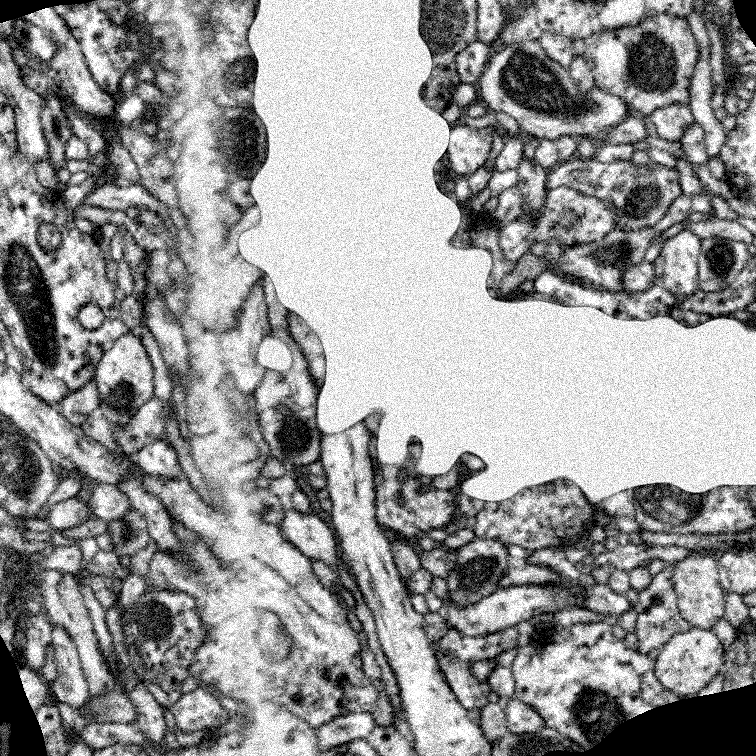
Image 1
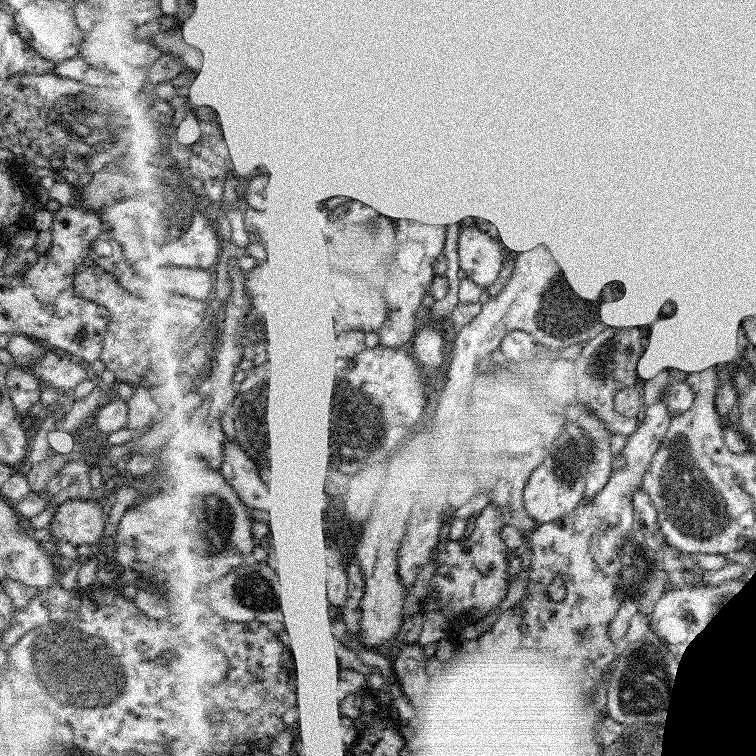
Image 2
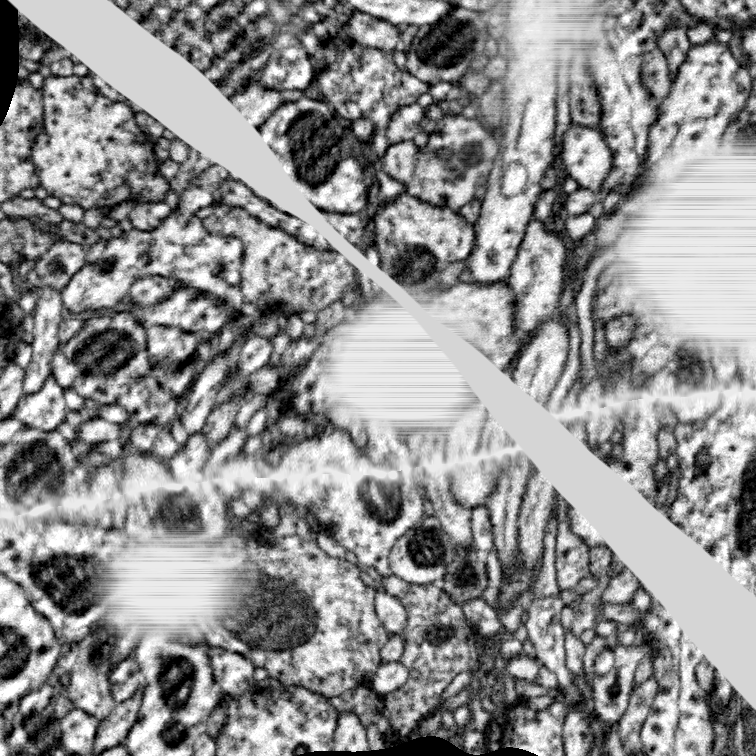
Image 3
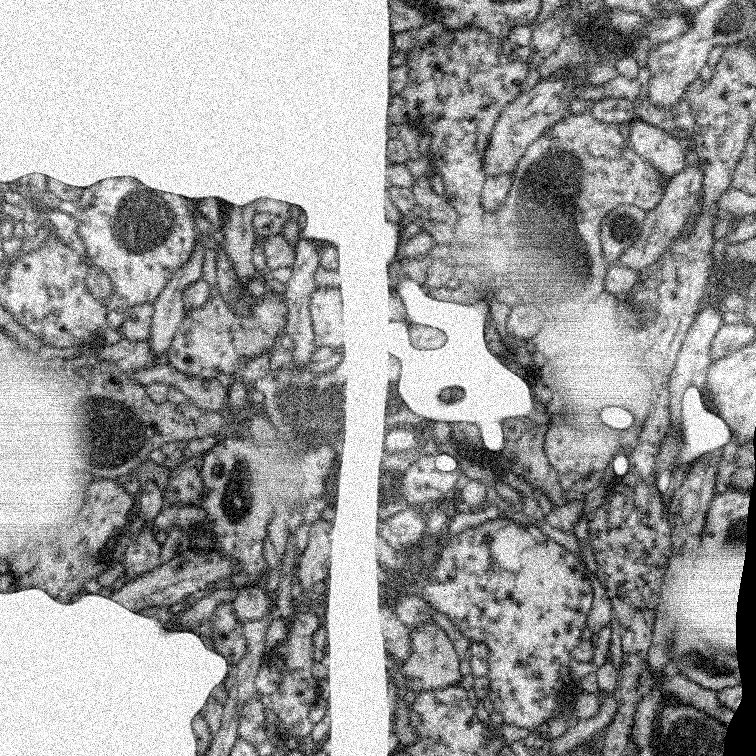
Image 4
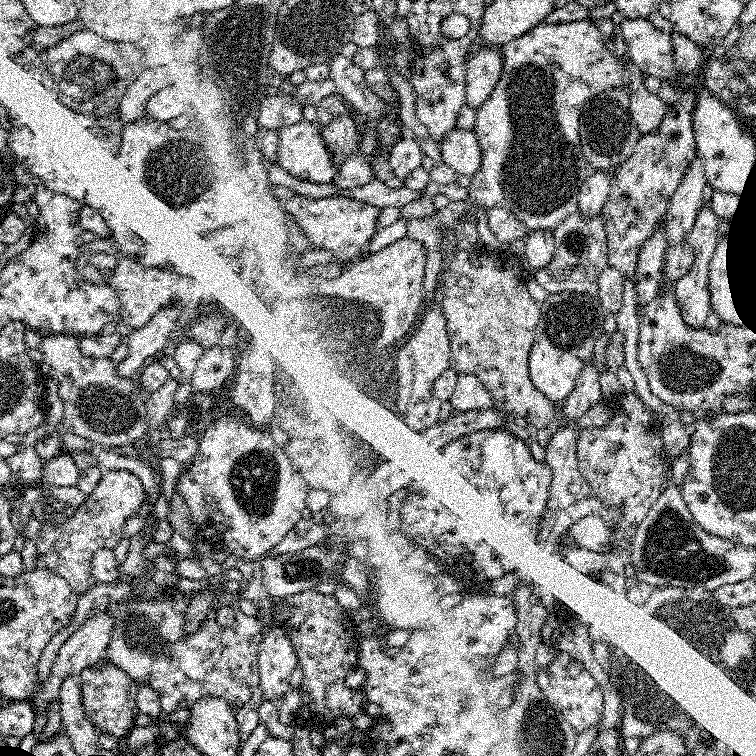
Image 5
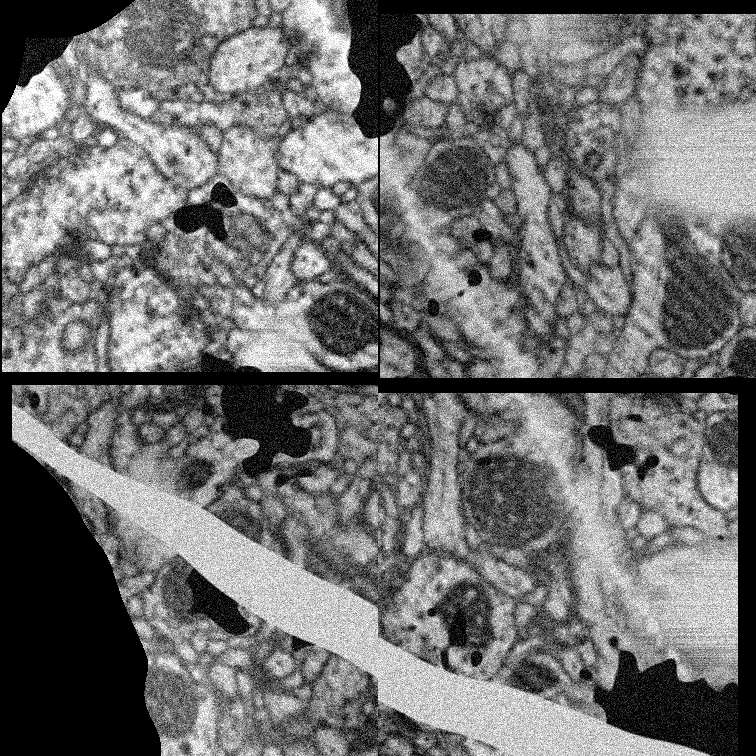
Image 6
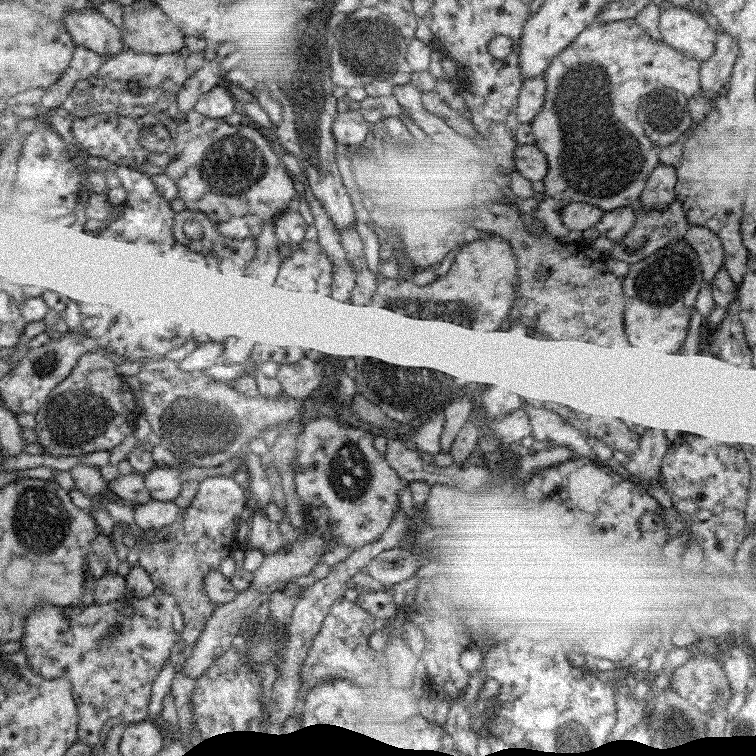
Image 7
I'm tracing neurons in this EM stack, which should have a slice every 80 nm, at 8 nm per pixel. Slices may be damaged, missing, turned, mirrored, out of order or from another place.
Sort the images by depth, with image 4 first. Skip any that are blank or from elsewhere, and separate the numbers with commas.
4, 7, 5, 6, 2, 3, 1

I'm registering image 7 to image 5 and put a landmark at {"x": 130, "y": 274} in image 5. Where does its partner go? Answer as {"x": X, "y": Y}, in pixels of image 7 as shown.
{"x": 220, "y": 239}

